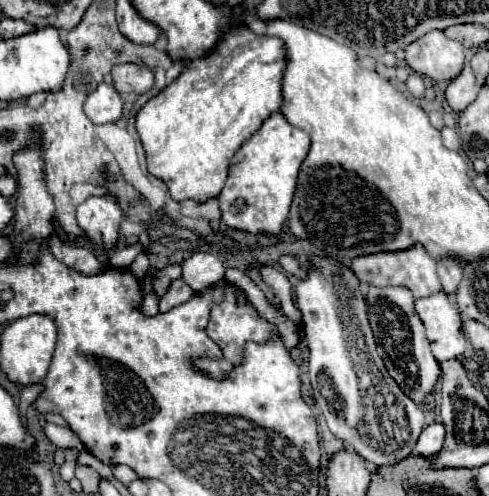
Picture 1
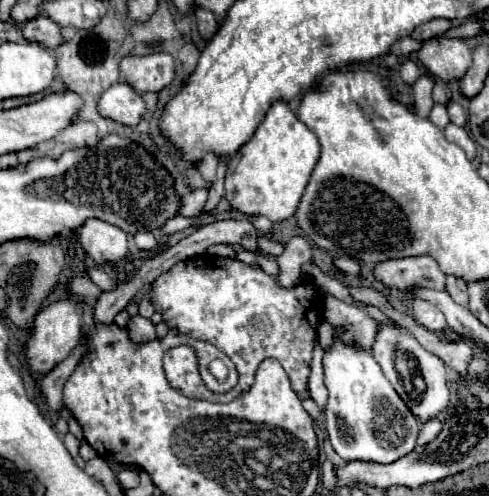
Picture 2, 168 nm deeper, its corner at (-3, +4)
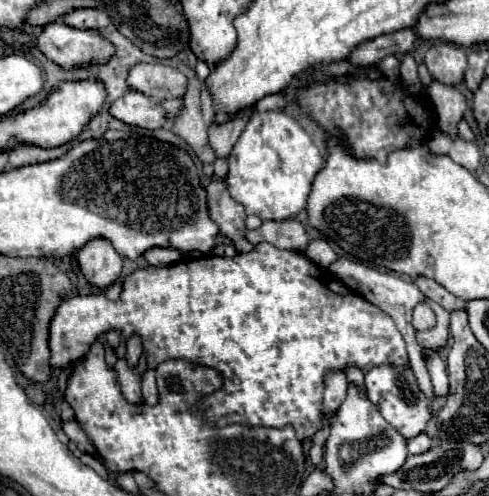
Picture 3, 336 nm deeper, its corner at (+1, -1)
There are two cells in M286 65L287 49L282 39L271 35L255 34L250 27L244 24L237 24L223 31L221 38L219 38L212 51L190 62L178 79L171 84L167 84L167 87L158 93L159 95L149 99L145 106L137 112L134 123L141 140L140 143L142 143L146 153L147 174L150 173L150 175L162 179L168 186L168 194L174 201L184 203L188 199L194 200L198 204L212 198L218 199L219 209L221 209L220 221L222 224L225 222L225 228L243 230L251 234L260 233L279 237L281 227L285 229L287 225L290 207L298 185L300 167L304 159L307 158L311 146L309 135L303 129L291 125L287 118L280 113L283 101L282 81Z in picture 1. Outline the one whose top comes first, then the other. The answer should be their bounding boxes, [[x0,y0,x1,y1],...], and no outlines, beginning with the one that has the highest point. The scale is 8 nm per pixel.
[[134,24,287,204],[216,111,310,237]]

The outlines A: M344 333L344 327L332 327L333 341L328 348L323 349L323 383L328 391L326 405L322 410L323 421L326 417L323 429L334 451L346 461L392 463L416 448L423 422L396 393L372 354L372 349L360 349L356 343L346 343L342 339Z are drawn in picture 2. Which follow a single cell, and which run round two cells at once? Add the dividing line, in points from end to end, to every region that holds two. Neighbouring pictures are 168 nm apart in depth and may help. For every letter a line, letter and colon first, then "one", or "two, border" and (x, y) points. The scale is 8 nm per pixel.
A: one

